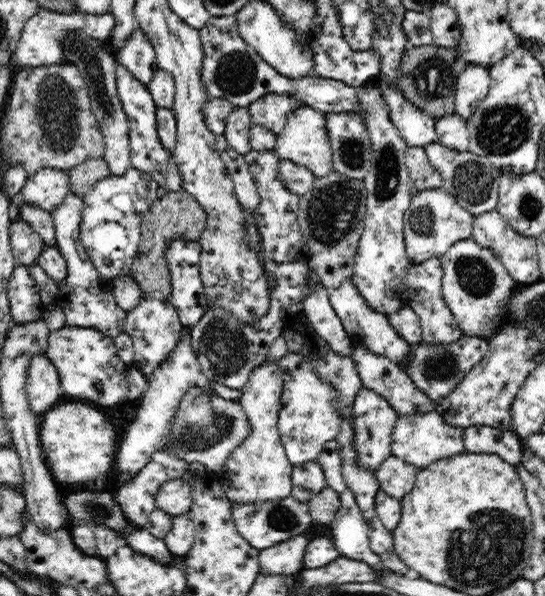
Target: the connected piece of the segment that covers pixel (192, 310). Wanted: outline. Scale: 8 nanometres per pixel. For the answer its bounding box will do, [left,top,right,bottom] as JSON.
[166,239,209,327]

